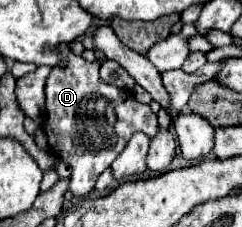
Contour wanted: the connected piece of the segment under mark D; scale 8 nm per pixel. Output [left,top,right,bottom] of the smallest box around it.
[43,45,157,197]

